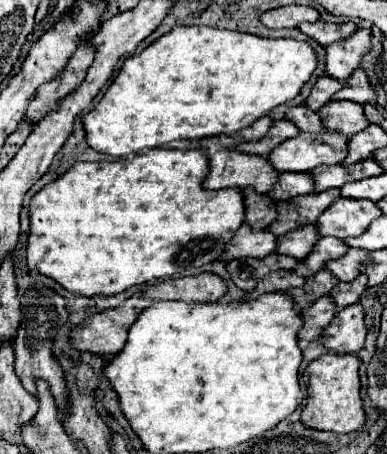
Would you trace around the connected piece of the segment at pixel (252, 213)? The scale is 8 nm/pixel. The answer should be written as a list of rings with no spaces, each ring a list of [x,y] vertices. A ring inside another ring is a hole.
[[[249,187],[243,189],[245,193],[245,221],[255,229],[265,229],[273,219],[277,219],[277,203],[269,199],[267,195],[257,195],[255,191],[249,191]]]

